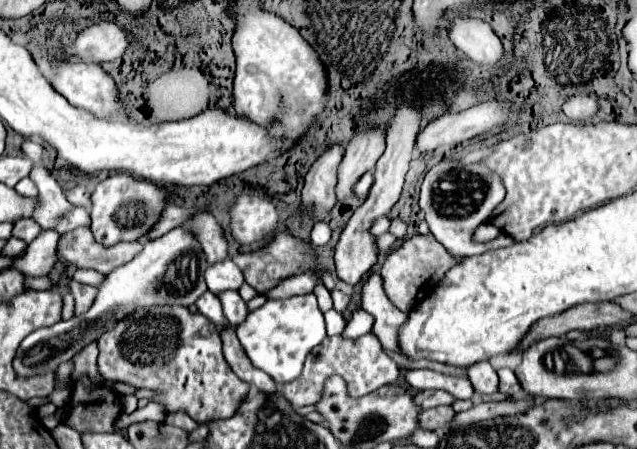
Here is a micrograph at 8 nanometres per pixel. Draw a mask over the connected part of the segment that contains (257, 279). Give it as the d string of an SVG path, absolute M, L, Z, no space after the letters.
M279 232L273 242L257 252L251 254L237 254L233 256L233 262L241 268L245 282L249 286L253 286L259 294L269 292L271 288L275 288L281 280L295 276L299 272L315 272L317 270L317 258L315 258L315 248L299 238L295 238L289 232Z

